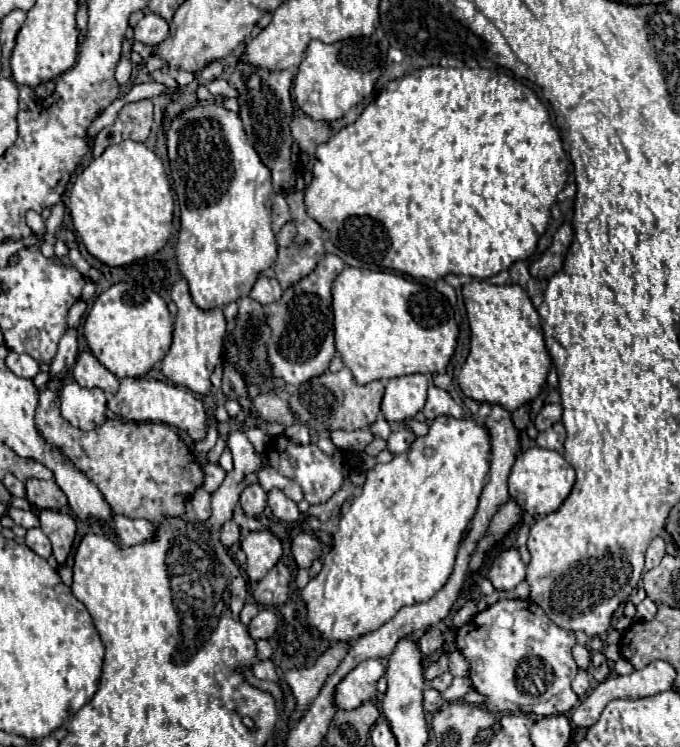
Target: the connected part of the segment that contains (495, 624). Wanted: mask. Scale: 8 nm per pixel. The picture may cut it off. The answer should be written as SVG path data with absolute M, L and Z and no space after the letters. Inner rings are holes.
M500 600L458 628L456 644L470 662L472 686L484 694L488 710L506 714L536 714L538 718L564 714L576 702L572 680L578 666L572 658L574 632L556 626L530 600Z

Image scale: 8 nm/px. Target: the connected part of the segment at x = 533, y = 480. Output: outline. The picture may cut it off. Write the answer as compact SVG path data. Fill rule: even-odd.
M532 446L516 458L512 472L510 472L510 478L508 478L508 488L510 488L510 496L514 500L524 496L522 508L530 516L544 518L562 506L562 502L568 498L574 482L576 482L574 468L558 452Z

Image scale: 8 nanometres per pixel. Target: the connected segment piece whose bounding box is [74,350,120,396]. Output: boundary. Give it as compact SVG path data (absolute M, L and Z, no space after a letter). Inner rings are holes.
M88 350L80 352L74 364L74 380L84 388L102 388L108 396L116 394L116 388L120 386L120 380L108 372Z

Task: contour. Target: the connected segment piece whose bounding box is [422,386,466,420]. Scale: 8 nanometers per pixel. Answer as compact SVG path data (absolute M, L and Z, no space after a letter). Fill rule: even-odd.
M430 386L428 388L428 400L426 400L426 406L424 406L422 414L428 420L434 420L438 416L466 418L464 410L450 398L450 394L446 390L442 390L442 388L436 388L436 386Z

